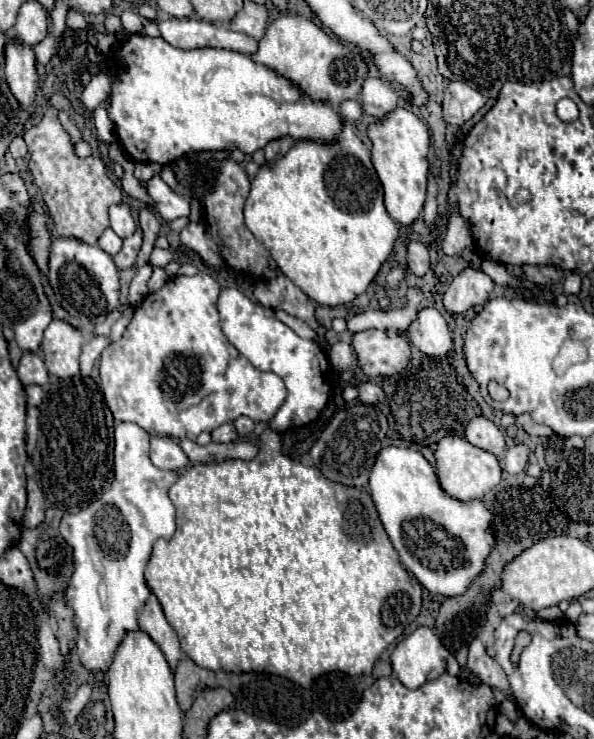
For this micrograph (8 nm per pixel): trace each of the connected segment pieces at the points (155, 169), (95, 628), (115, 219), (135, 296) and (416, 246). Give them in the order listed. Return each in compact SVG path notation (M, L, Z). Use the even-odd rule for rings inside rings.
M137 162L135 164L135 178L139 182L147 182L151 180L155 174L161 174L161 168L159 164L151 164L151 162Z
M119 422L115 426L115 480L111 488L81 512L63 516L59 524L59 534L73 550L73 576L69 588L65 590L65 596L75 610L75 624L79 632L77 656L81 658L81 664L89 670L105 672L111 666L115 650L125 632L139 628L137 612L149 598L149 588L145 584L143 572L149 562L153 544L161 536L169 540L175 532L175 508L167 496L175 480L177 472L165 472L151 464L149 434L133 422Z
M113 204L113 208L109 208L109 218L111 218L111 228L121 238L129 238L137 228L133 212L127 204Z
M145 264L137 270L135 278L131 280L131 286L129 286L129 304L131 306L137 306L149 294L149 290L147 290L149 278L151 278L151 266Z
M417 234L409 236L409 246L407 246L407 260L409 260L409 268L417 274L423 276L429 270L429 252L425 248L425 244L419 242Z

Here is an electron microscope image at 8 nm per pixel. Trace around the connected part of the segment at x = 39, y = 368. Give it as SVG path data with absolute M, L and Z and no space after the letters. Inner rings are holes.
M25 352L21 356L21 362L17 366L17 374L25 386L29 386L29 384L43 386L47 382L47 368L45 368L41 356L33 354L33 352Z

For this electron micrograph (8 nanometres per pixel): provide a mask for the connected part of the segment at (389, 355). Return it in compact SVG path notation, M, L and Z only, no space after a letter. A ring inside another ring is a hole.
M369 329L353 336L359 366L369 378L401 372L411 358L411 346L405 337L390 338L382 330Z

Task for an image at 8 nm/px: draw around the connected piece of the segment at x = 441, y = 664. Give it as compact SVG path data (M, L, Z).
M419 626L393 648L393 674L407 688L419 688L421 684L445 674L447 656L447 648L433 634L433 630Z

